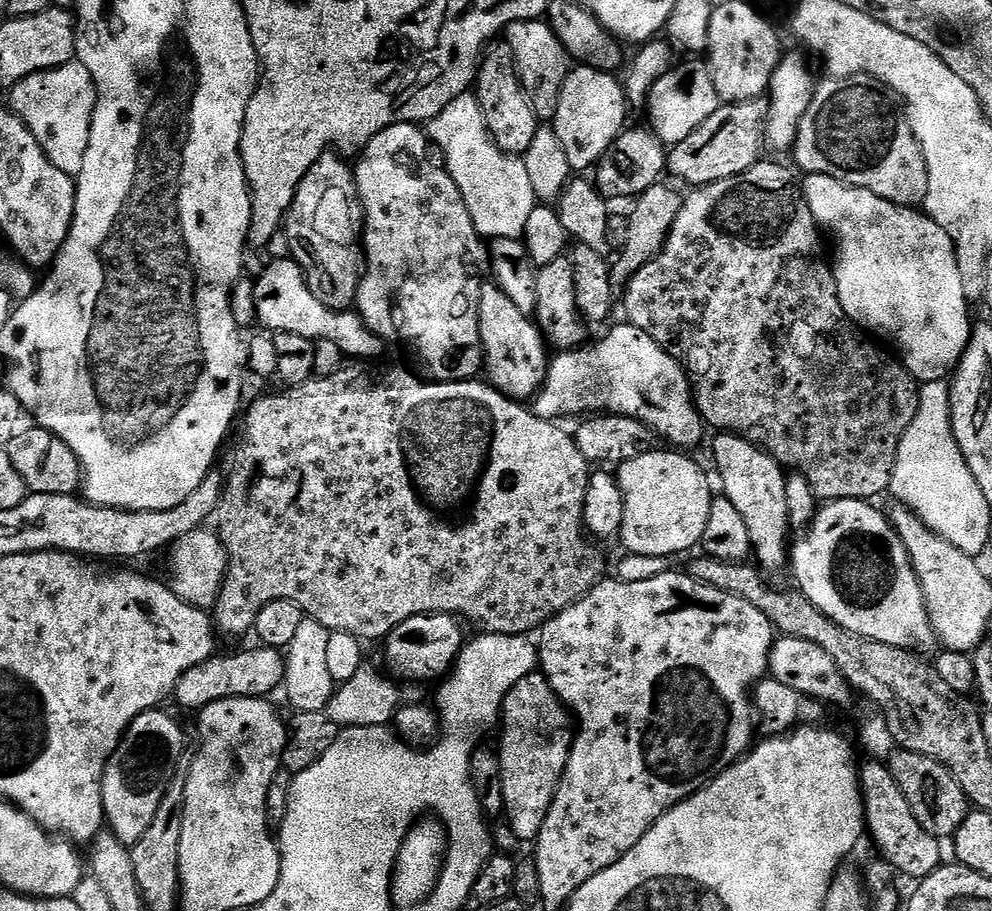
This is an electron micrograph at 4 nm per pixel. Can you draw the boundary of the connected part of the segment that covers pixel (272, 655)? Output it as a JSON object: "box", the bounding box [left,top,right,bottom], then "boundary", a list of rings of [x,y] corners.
{"box":[174,646,285,710],"boundary":[[[255,646],[248,648],[245,652],[236,652],[233,656],[220,656],[214,654],[211,659],[194,666],[182,676],[176,683],[174,700],[177,700],[184,708],[193,708],[199,710],[210,706],[214,702],[222,702],[228,698],[268,698],[271,692],[283,685],[285,678],[285,653],[279,648],[266,648]]]}

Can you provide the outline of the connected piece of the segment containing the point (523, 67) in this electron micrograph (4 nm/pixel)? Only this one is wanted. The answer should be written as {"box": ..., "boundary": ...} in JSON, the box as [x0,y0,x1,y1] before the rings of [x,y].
{"box":[502,19,570,121],"boundary":[[[547,19],[523,20],[514,22],[502,33],[507,51],[516,66],[516,72],[520,75],[520,85],[532,103],[532,109],[537,121],[555,121],[558,114],[558,100],[562,94],[562,88],[570,71],[570,57],[568,51],[558,42],[558,34],[549,26]]]}

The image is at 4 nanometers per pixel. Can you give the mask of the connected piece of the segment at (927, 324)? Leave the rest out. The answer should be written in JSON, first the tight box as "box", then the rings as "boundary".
{"box":[802,174,974,381],"boundary":[[[808,174],[803,179],[802,191],[806,202],[810,206],[810,214],[814,214],[816,223],[820,225],[827,235],[829,232],[836,239],[837,256],[836,260],[834,256],[834,271],[838,296],[842,302],[842,310],[846,310],[846,314],[855,322],[856,327],[865,333],[871,334],[873,337],[885,336],[890,343],[897,344],[900,347],[898,356],[903,363],[904,369],[916,381],[944,380],[964,359],[964,352],[968,348],[968,340],[972,336],[974,327],[973,321],[968,321],[968,300],[964,297],[966,277],[956,257],[956,248],[952,245],[952,239],[946,234],[946,230],[942,230],[942,226],[935,224],[923,211],[916,208],[903,208],[901,204],[895,204],[886,198],[878,198],[878,194],[874,194],[870,190],[862,190],[849,184],[843,184],[838,178],[830,178],[826,174]]]}

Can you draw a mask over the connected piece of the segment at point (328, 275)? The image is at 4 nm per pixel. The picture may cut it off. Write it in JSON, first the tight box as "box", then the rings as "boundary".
{"box":[286,150,364,310],"boundary":[[[329,150],[323,152],[310,166],[296,188],[296,197],[286,217],[288,248],[291,259],[304,272],[310,290],[327,308],[348,310],[355,305],[356,293],[360,291],[362,279],[362,233],[364,230],[364,208],[360,204],[360,191],[356,188],[356,173],[343,155]]]}

